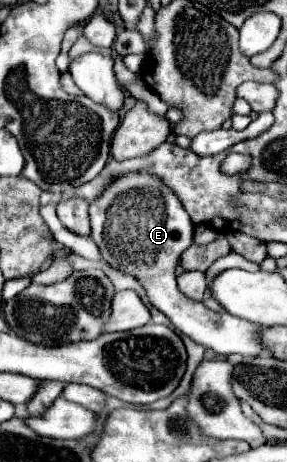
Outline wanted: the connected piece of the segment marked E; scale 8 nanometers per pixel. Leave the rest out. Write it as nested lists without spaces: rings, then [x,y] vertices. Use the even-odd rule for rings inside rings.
[[[146,171],[118,177],[98,201],[90,203],[92,239],[98,245],[102,259],[140,281],[148,301],[162,311],[172,325],[192,341],[212,349],[214,353],[228,355],[260,355],[264,349],[258,343],[258,325],[238,319],[228,313],[214,313],[202,303],[186,299],[176,287],[176,267],[180,255],[192,245],[194,225],[178,203],[178,197]]]

